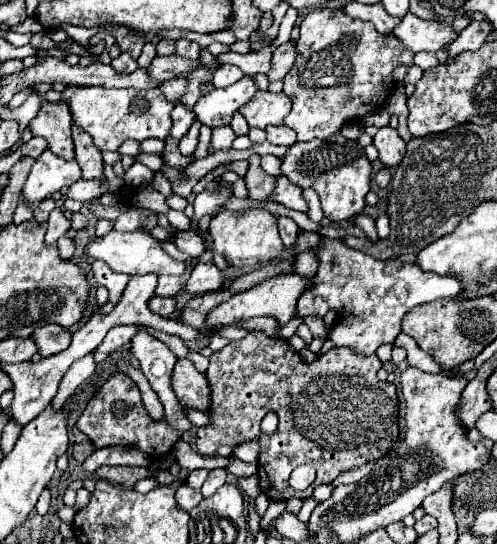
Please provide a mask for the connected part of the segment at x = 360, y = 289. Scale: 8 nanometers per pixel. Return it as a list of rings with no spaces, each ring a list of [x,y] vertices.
[[[299,229],[293,251],[299,255],[309,249],[317,255],[319,271],[313,279],[313,287],[309,287],[299,297],[297,313],[301,317],[311,315],[323,318],[333,307],[339,319],[329,333],[329,339],[335,343],[335,347],[349,347],[351,351],[365,357],[375,355],[379,345],[393,343],[401,331],[403,317],[413,307],[445,297],[455,297],[461,291],[461,283],[453,277],[427,273],[417,265],[399,263],[393,259],[379,261],[367,253],[347,247],[339,239],[329,239],[321,233]]]

